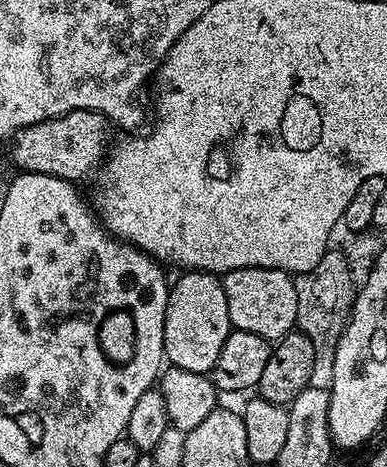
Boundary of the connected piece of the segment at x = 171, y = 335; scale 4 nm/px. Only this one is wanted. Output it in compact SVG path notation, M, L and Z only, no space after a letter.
M188 271L169 288L164 320L164 356L173 369L211 374L222 343L232 334L223 280L214 273Z

